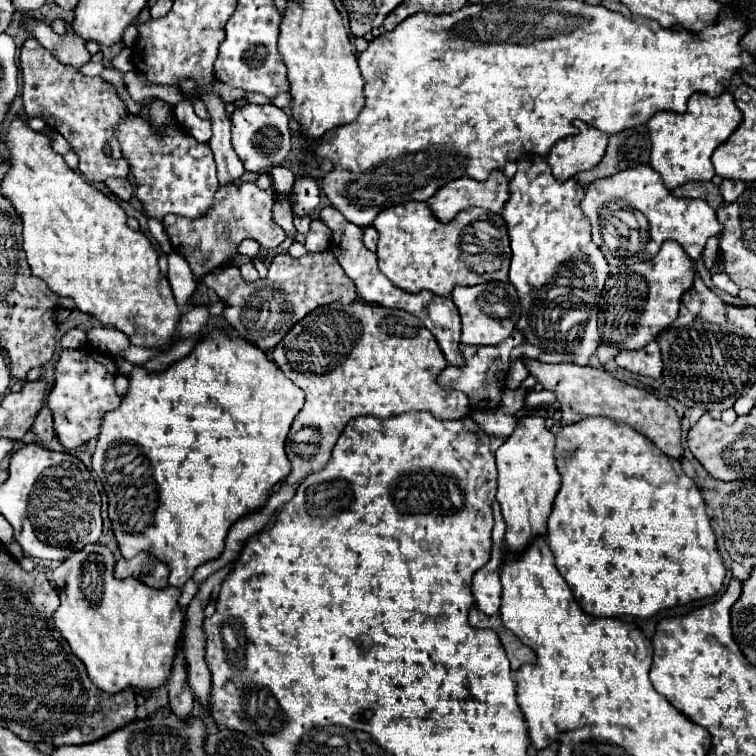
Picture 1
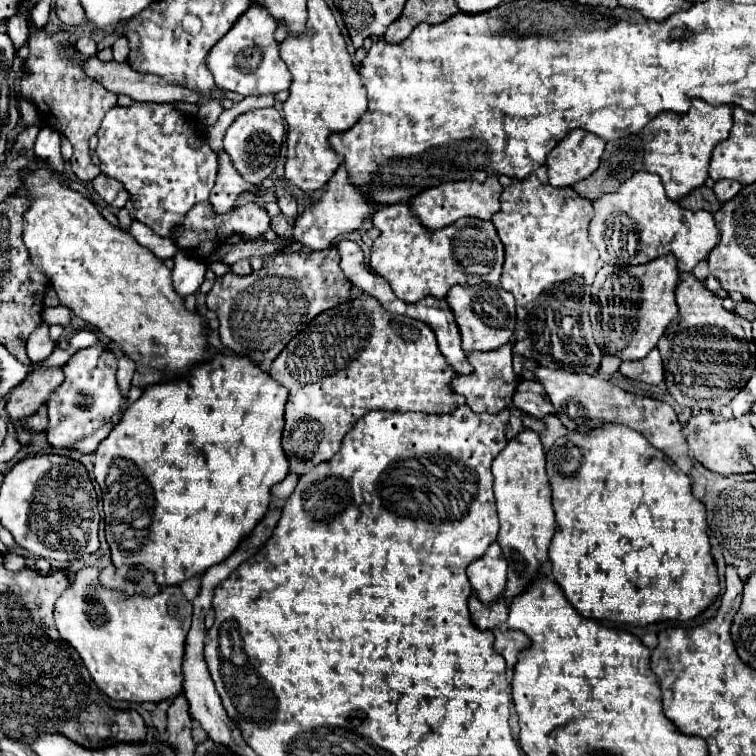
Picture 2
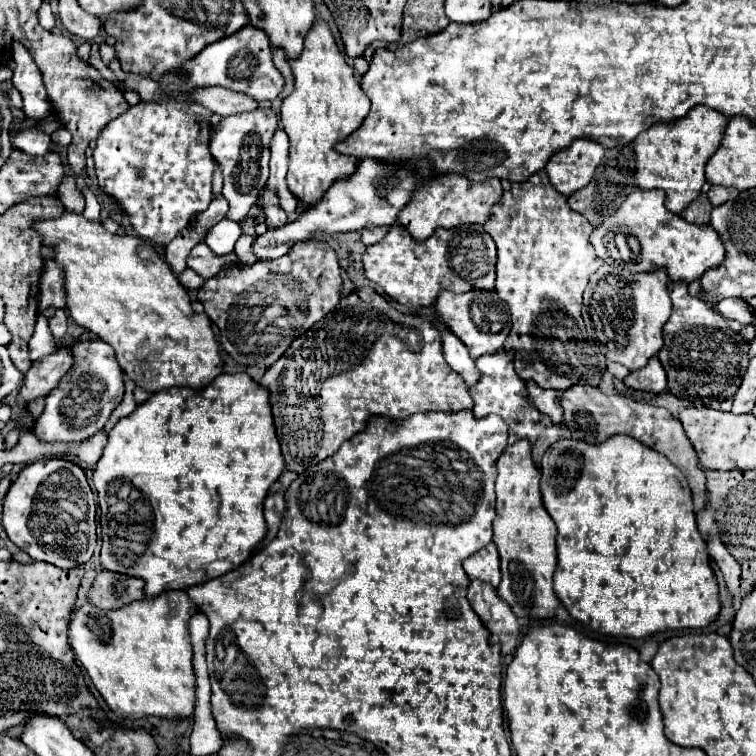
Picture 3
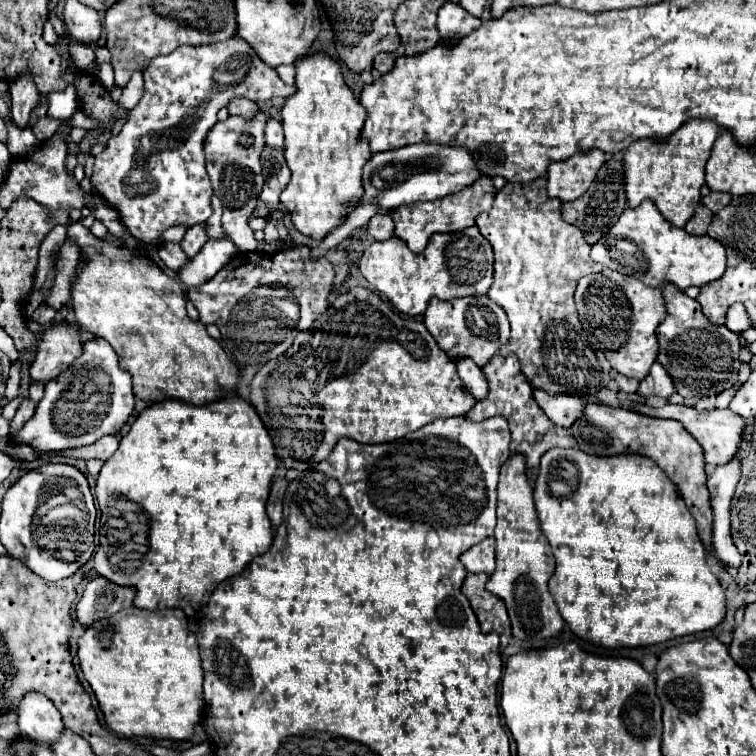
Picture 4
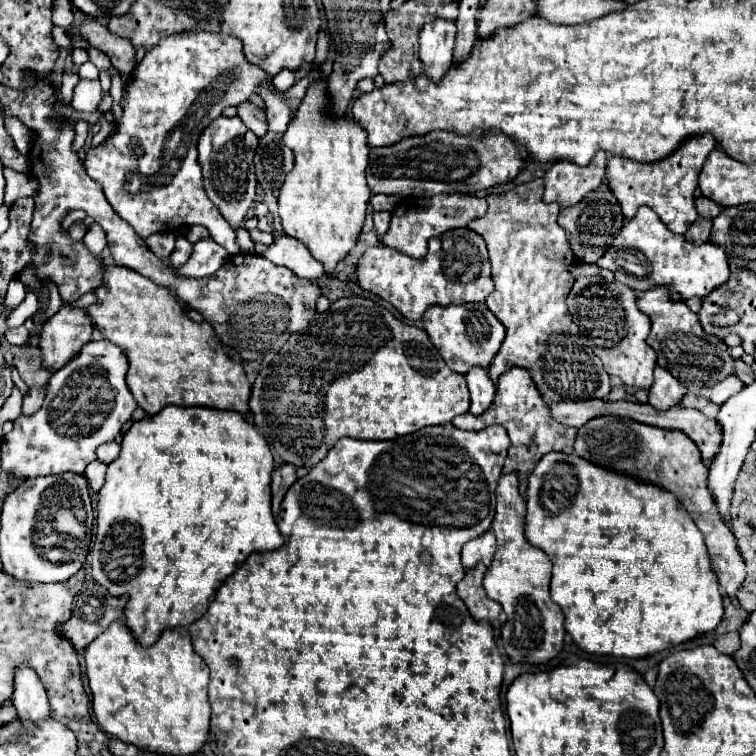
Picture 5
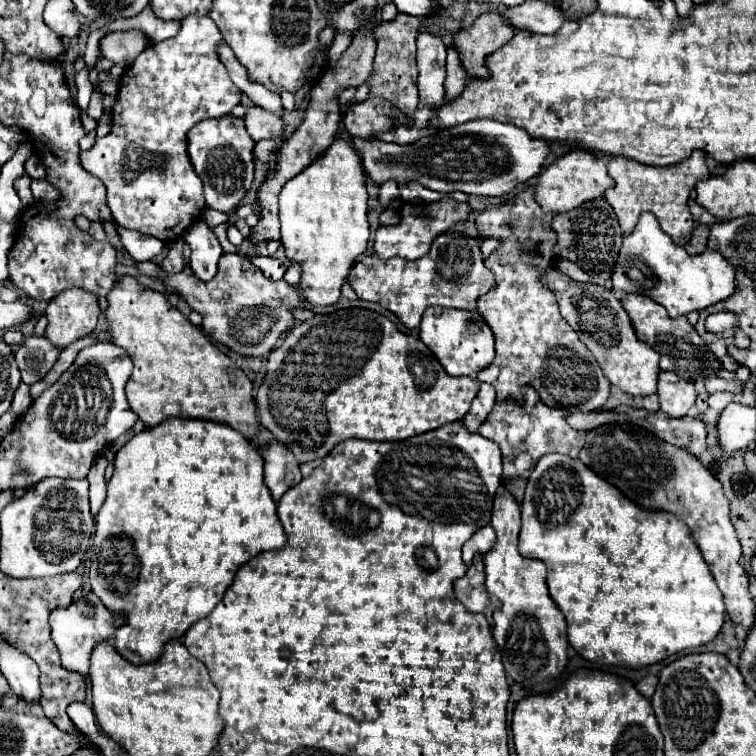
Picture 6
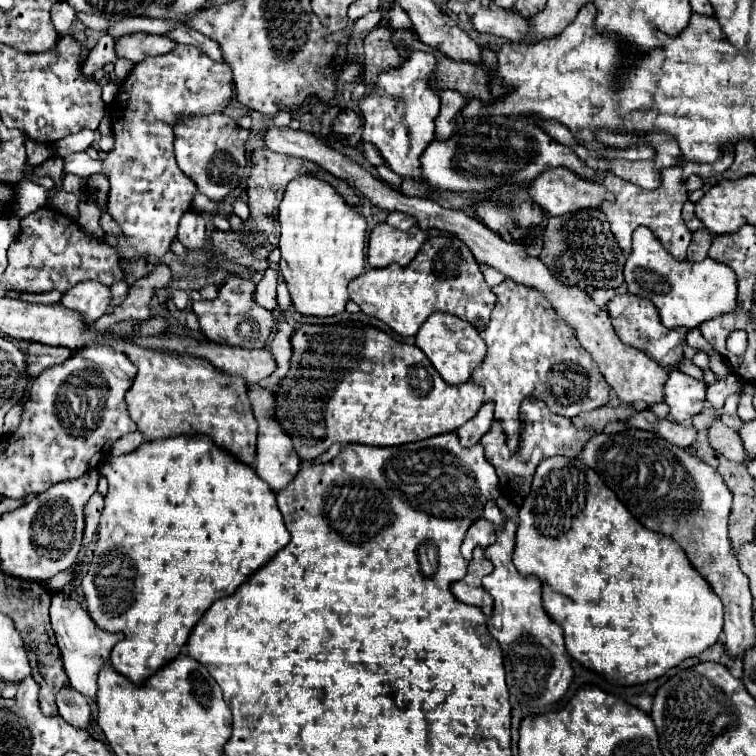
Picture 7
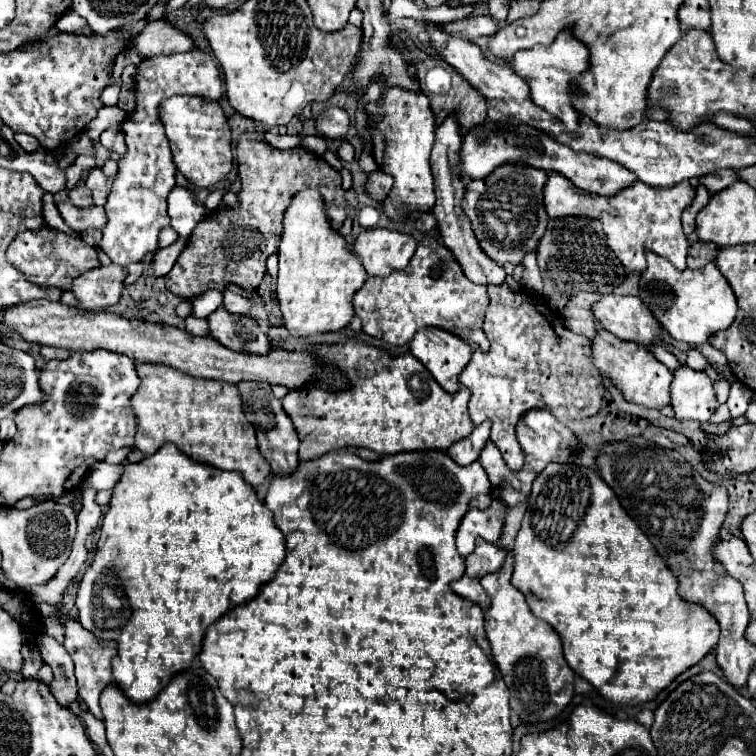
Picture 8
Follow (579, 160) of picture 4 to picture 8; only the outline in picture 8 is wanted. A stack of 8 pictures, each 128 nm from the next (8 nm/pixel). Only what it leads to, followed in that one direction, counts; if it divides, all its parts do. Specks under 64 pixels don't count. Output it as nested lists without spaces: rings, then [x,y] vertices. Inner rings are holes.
[[[558,172],[548,174],[548,182],[544,186],[544,204],[550,218],[562,216],[582,216],[582,218],[598,218],[602,212],[614,214],[614,208],[608,204],[608,198],[580,192],[568,178]]]

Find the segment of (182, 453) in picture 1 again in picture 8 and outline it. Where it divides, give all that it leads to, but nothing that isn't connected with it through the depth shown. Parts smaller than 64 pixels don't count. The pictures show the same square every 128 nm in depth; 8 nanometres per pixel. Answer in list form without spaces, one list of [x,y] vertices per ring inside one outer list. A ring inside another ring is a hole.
[[[164,444],[164,448],[160,448],[160,452],[156,452],[156,456],[146,456],[138,464],[126,462],[124,468],[126,468],[126,472],[120,478],[120,484],[116,484],[114,496],[108,504],[110,508],[108,508],[102,528],[100,528],[100,538],[96,542],[94,560],[86,568],[86,572],[80,580],[80,588],[76,594],[76,608],[78,608],[80,624],[86,630],[94,632],[96,636],[100,636],[104,640],[116,642],[118,654],[112,660],[112,668],[114,668],[114,680],[116,680],[118,688],[124,692],[124,696],[128,700],[134,700],[134,704],[146,704],[152,698],[156,698],[160,688],[164,688],[164,684],[168,684],[178,672],[184,672],[186,668],[192,666],[194,658],[202,650],[202,640],[204,640],[208,626],[212,626],[226,612],[230,612],[230,608],[250,602],[264,584],[274,580],[274,576],[284,560],[286,544],[284,544],[284,534],[280,534],[280,530],[276,528],[272,514],[268,512],[264,502],[258,500],[254,488],[250,484],[244,484],[244,478],[236,472],[216,472],[214,468],[208,468],[206,464],[196,464],[196,460],[188,460],[188,456],[184,456],[174,444]]]

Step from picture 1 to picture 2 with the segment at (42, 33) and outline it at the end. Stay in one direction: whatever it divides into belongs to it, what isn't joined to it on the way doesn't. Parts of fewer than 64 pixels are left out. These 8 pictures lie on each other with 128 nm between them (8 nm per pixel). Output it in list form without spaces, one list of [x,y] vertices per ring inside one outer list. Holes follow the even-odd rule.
[[[90,56],[84,62],[84,70],[88,72],[88,76],[92,76],[96,82],[100,82],[106,90],[116,92],[116,94],[126,94],[126,96],[130,96],[136,102],[154,102],[154,104],[186,102],[186,104],[196,104],[198,106],[200,104],[200,98],[202,98],[198,92],[194,92],[190,88],[184,88],[184,86],[178,86],[178,84],[170,84],[170,82],[162,80],[160,76],[154,76],[154,74],[138,74],[126,62],[122,62],[122,64],[118,64],[116,60],[100,62],[96,56]]]

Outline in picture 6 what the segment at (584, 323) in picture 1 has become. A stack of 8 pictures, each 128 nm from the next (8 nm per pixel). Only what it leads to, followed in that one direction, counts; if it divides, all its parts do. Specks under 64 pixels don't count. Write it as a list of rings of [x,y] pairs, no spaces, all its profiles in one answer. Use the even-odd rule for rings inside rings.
[[[532,186],[520,192],[512,204],[490,206],[476,216],[476,228],[482,232],[482,240],[490,236],[498,236],[502,242],[502,246],[494,250],[492,256],[488,258],[488,266],[494,272],[496,286],[492,288],[492,292],[480,296],[478,300],[478,312],[484,318],[484,322],[490,326],[496,340],[496,358],[488,368],[478,372],[476,378],[478,382],[488,382],[496,388],[498,402],[512,398],[522,386],[532,386],[548,406],[562,408],[566,412],[592,412],[592,410],[600,410],[608,400],[610,382],[604,376],[602,368],[598,366],[592,352],[582,344],[578,334],[572,328],[568,328],[568,324],[560,316],[558,304],[552,292],[548,288],[542,288],[538,280],[544,268],[554,266],[552,248],[556,242],[556,232],[552,232],[552,228],[548,226],[550,220],[552,216],[544,214],[542,208],[536,204]]]

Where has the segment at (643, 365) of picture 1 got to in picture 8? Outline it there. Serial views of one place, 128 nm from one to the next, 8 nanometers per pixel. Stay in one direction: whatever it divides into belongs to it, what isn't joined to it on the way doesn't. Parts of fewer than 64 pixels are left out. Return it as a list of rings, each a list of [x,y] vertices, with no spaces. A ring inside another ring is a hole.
[[[680,366],[670,384],[672,408],[678,420],[708,422],[712,412],[720,406],[712,388],[712,380],[704,372]]]

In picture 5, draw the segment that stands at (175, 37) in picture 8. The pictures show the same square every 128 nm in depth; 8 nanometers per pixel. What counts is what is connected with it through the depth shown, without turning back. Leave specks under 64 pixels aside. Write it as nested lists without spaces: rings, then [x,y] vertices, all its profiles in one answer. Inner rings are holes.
[[[88,18],[86,22],[80,24],[80,36],[88,44],[92,44],[100,52],[104,52],[112,60],[112,66],[128,80],[128,76],[132,74],[134,64],[136,64],[136,58],[134,58],[136,52],[134,52],[134,46],[130,40],[112,34],[106,26],[102,26],[98,20],[92,20],[92,18]]]

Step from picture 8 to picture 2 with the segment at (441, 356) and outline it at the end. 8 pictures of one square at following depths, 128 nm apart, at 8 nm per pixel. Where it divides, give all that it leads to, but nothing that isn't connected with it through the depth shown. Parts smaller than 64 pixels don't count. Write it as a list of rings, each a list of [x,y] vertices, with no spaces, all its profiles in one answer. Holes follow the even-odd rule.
[[[454,286],[446,294],[446,302],[454,314],[454,320],[462,334],[462,346],[464,352],[488,352],[504,346],[516,326],[516,308],[514,308],[514,296],[510,292],[504,292],[500,286],[472,286],[462,288]]]

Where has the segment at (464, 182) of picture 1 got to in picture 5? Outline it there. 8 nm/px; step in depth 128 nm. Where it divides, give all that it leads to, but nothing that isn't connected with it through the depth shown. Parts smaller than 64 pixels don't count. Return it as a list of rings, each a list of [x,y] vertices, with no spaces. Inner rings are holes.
[[[448,194],[448,196],[412,196],[404,198],[400,206],[392,212],[390,228],[380,238],[380,242],[388,248],[394,248],[402,254],[408,254],[410,258],[424,258],[426,256],[426,244],[432,236],[440,236],[446,230],[452,228],[464,228],[470,220],[480,218],[486,214],[486,198],[468,198],[462,194]]]

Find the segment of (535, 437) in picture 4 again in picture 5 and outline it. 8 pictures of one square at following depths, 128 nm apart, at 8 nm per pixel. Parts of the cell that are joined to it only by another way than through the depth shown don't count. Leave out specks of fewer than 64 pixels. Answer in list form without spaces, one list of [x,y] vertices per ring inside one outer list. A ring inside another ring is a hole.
[[[510,368],[498,380],[494,402],[482,416],[472,416],[470,412],[466,412],[466,414],[456,416],[452,420],[452,424],[460,430],[484,430],[484,428],[494,426],[494,424],[500,424],[500,426],[506,428],[506,432],[510,436],[510,450],[508,450],[508,458],[504,462],[502,472],[504,474],[506,472],[518,472],[518,482],[520,482],[522,496],[524,496],[526,486],[528,486],[528,474],[534,470],[536,462],[548,452],[572,454],[576,432],[578,432],[576,428],[564,426],[564,424],[560,424],[552,418],[552,412],[550,412],[548,404],[536,392],[536,386],[532,384],[532,378],[522,368]],[[508,398],[522,398],[522,400],[510,400],[508,402]]]

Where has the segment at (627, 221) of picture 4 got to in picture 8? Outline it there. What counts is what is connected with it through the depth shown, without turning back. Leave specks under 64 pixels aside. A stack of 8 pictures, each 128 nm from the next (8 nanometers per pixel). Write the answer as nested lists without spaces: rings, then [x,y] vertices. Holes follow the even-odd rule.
[[[648,252],[646,262],[648,268],[642,272],[640,298],[674,340],[698,346],[706,344],[716,332],[730,328],[738,310],[736,296],[714,262],[700,270],[686,268],[682,272],[654,252]]]

